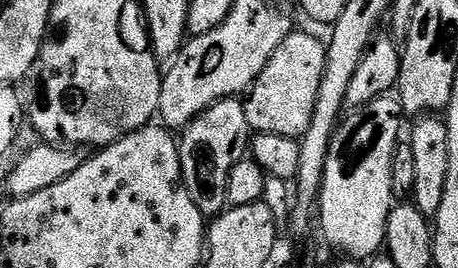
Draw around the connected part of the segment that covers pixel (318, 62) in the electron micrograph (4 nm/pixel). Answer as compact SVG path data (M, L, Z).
M299 29L292 30L291 35L277 45L265 69L261 69L257 81L243 99L245 117L252 132L281 133L281 137L302 139L305 129L309 129L309 121L313 121L313 105L317 105L326 60L327 48L322 38L306 35Z

